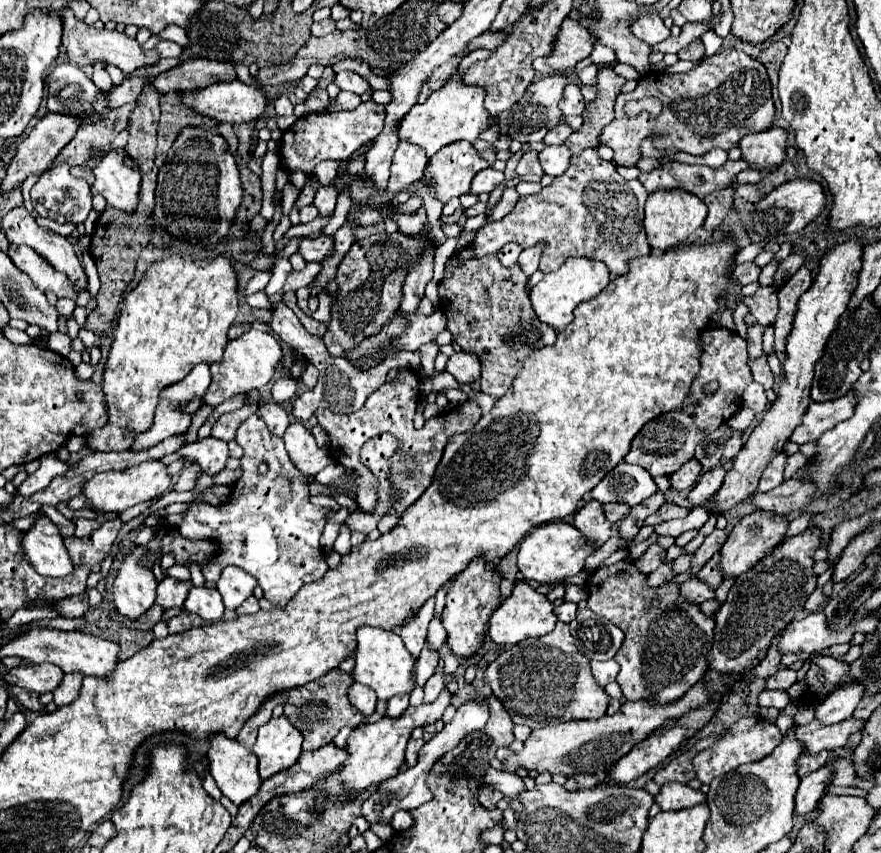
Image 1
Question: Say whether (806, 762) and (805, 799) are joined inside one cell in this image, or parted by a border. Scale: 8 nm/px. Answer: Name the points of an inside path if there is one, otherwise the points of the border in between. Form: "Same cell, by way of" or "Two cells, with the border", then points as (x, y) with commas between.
Two cells, with the border (801, 778), (813, 771), (818, 771), (830, 757)

